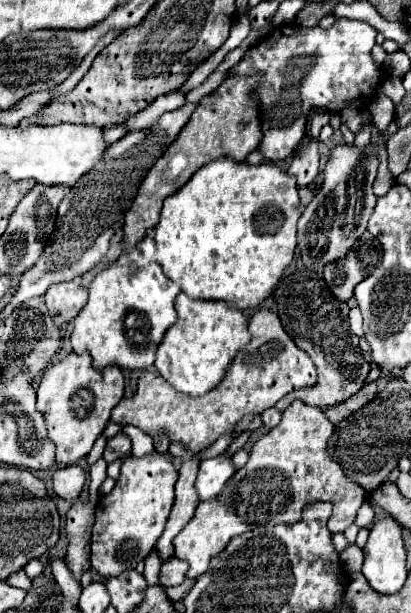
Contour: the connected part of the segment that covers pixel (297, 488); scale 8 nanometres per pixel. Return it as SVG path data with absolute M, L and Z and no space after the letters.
M299 399L293 401L293 405L283 411L281 423L277 427L273 427L267 435L257 439L257 443L251 447L249 461L245 463L247 465L247 475L243 479L241 477L237 477L237 479L231 477L229 483L223 489L223 495L219 495L215 501L199 503L197 509L195 509L195 515L191 517L191 521L173 539L175 557L189 563L187 577L197 579L201 573L205 573L209 561L227 547L231 537L241 535L245 531L251 531L251 525L255 525L255 523L295 523L301 517L303 505L311 503L311 501L329 501L333 505L333 512L327 522L327 527L331 533L341 533L349 525L355 523L357 511L365 503L365 489L361 485L349 481L345 477L343 469L339 467L339 463L335 463L327 457L327 441L329 441L333 429L335 427L325 417L323 409L307 405Z

